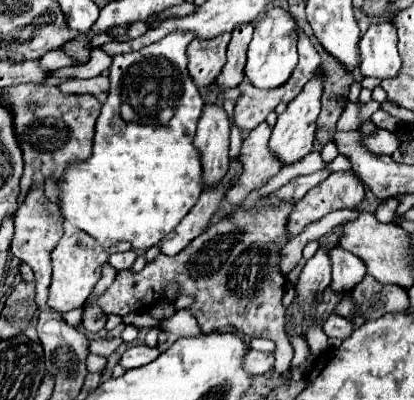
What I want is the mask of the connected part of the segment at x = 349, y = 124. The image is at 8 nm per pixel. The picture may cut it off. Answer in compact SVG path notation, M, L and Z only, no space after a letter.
M376 100L370 102L348 102L338 118L338 130L358 130L364 122L372 118L372 114L380 108Z

